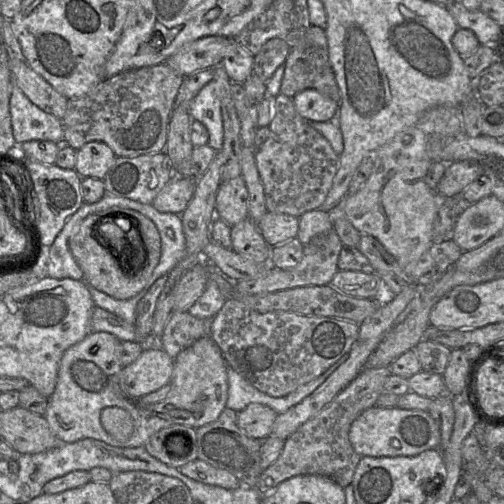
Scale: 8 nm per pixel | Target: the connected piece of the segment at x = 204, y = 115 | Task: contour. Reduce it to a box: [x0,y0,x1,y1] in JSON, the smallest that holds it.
[189,81,224,152]

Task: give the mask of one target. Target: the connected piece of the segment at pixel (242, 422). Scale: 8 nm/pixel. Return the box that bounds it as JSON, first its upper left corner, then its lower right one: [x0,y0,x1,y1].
[237,403,277,440]

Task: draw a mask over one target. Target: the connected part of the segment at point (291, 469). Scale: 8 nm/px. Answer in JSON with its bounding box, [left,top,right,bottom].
[256,367,391,496]

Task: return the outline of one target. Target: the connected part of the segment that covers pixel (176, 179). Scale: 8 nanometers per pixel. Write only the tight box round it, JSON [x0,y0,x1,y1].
[152,171,198,214]

